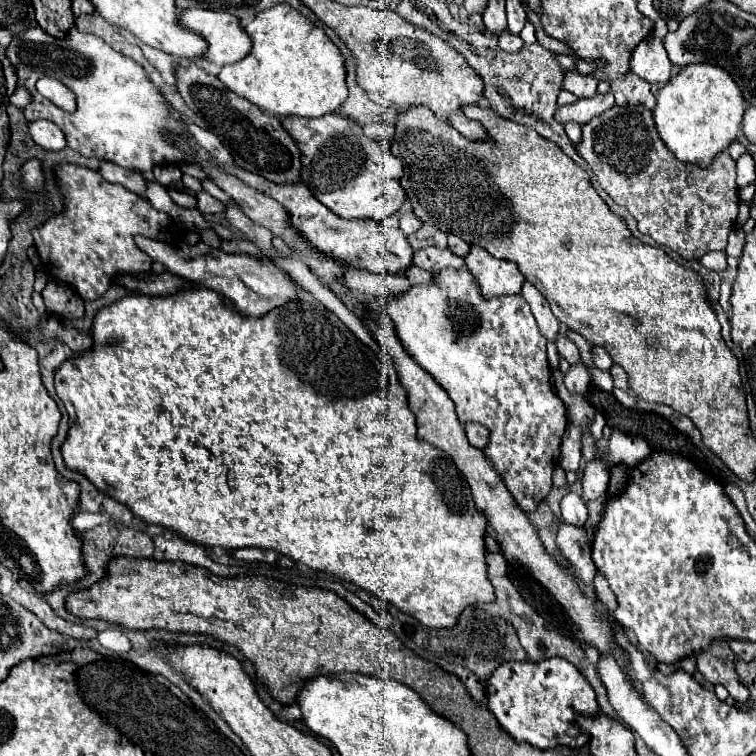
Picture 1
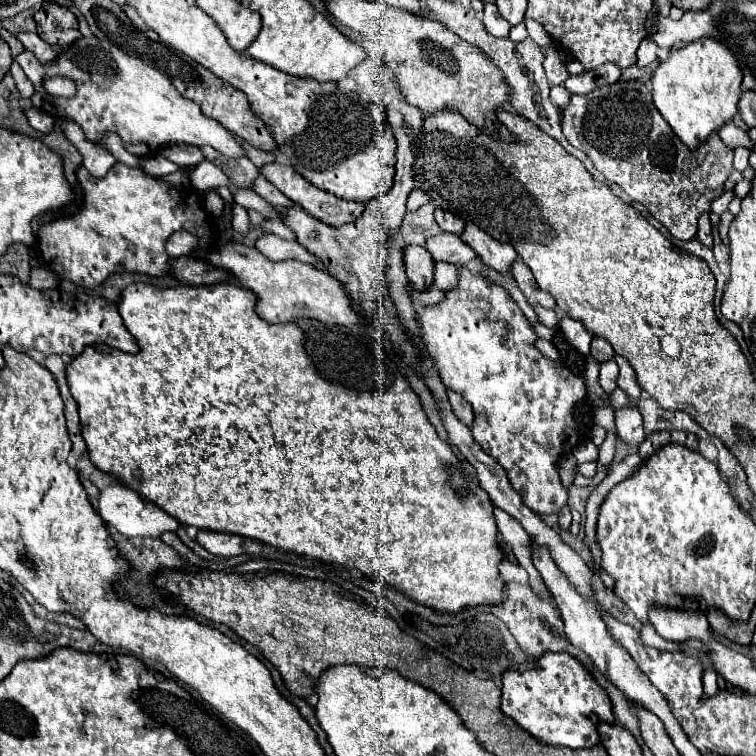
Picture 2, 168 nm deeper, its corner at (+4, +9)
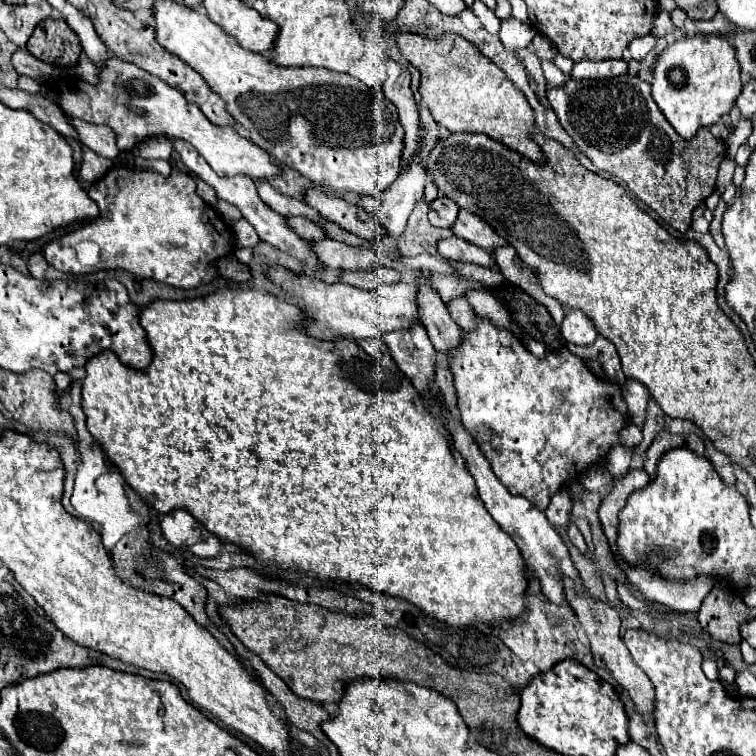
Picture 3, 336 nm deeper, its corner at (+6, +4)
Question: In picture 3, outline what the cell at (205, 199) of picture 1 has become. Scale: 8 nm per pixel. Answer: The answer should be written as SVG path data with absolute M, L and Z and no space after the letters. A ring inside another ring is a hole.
M296 216L296 218L286 218L286 222L292 228L292 232L296 232L304 240L320 240L320 238L324 238L324 232L314 222L310 222L308 218Z

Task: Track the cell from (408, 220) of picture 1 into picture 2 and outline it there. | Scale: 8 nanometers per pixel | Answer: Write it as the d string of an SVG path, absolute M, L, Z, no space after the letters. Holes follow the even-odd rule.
M414 189L408 197L408 211L416 211L418 207L426 205L430 201L430 197L426 197L426 193L422 193L420 189Z

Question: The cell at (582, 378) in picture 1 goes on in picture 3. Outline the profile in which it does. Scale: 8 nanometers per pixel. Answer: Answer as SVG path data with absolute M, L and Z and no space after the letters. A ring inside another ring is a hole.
M566 310L566 316L564 316L560 330L568 342L578 344L578 346L588 346L598 336L592 320L580 310Z

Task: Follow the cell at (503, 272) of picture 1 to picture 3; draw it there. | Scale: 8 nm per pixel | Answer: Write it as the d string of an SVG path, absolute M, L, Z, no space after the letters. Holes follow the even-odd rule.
M460 210L456 224L452 226L452 232L458 238L464 238L466 242L480 246L482 250L494 254L494 250L498 246L504 246L504 238L500 238L486 222L480 222L480 218L476 218L474 214L468 214L466 210Z

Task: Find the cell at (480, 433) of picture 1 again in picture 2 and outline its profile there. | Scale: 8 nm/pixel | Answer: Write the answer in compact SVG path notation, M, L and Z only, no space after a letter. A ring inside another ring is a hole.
M448 389L448 399L450 399L450 405L452 405L454 413L460 417L460 421L464 421L466 425L472 425L474 413L472 413L472 409L470 409L470 403L468 403L462 395L458 395L458 393L454 393L454 391L450 391L450 389Z

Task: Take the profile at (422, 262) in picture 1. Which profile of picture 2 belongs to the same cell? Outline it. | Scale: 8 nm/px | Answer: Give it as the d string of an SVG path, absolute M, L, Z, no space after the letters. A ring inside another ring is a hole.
M450 233L430 237L426 241L426 249L432 253L434 261L448 261L458 267L466 265L476 257L474 249L470 249L458 235L450 235Z

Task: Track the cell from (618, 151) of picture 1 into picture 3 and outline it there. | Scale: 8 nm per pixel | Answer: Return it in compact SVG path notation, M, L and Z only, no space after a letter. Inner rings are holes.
M630 74L600 82L570 80L562 88L548 88L548 100L562 128L568 130L568 136L574 140L580 152L584 152L600 172L606 172L614 176L618 182L622 182L676 232L684 234L690 228L692 212L716 190L718 166L726 154L726 144L722 140L714 138L708 128L698 130L698 134L692 140L680 138L652 100L650 84Z

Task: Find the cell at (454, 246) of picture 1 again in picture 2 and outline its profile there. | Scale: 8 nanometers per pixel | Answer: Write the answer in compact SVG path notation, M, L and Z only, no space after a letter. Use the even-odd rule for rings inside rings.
M436 209L434 217L436 217L436 223L438 223L444 231L448 231L448 233L460 235L462 229L464 229L464 221L462 221L460 217L454 217L454 213L446 213L444 209Z

